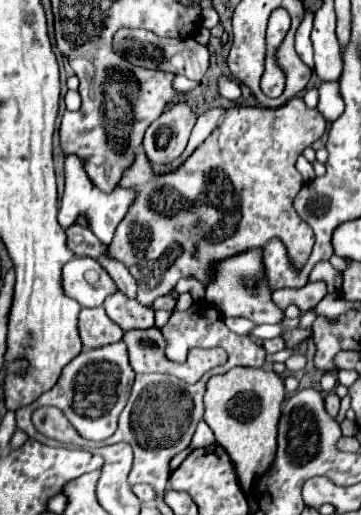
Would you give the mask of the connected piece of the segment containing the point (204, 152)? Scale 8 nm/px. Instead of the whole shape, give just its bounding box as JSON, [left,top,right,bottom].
[108,97,326,305]

